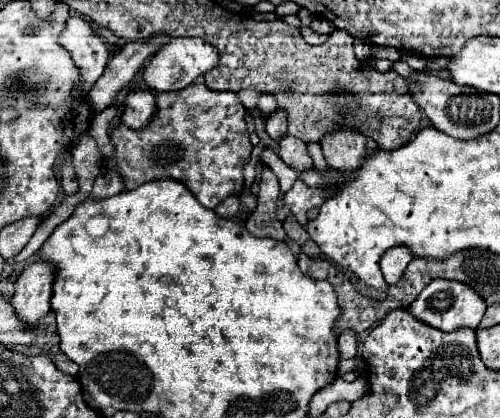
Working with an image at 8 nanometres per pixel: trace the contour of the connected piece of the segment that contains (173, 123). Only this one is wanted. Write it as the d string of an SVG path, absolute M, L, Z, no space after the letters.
M192 83L180 91L158 93L156 105L158 111L146 129L132 131L126 125L118 125L112 131L112 143L116 147L116 165L120 169L120 175L124 177L126 189L134 189L136 185L152 179L178 179L198 197L212 195L212 205L206 207L214 209L224 197L244 185L244 165L250 161L252 155L252 143L248 139L248 129L244 121L246 107L240 103L236 93L212 91L202 83Z

